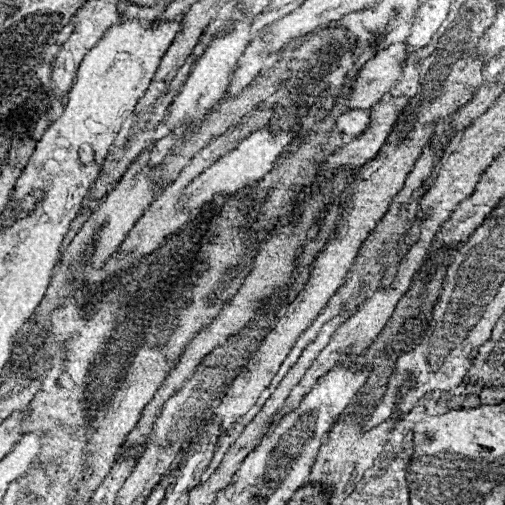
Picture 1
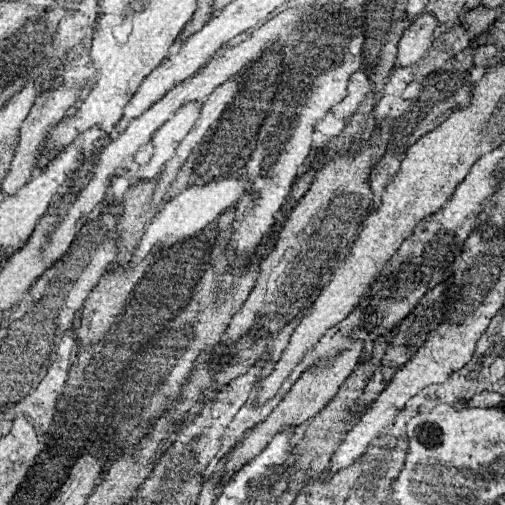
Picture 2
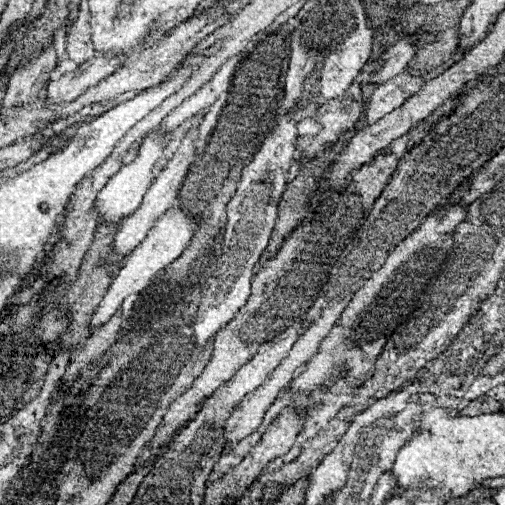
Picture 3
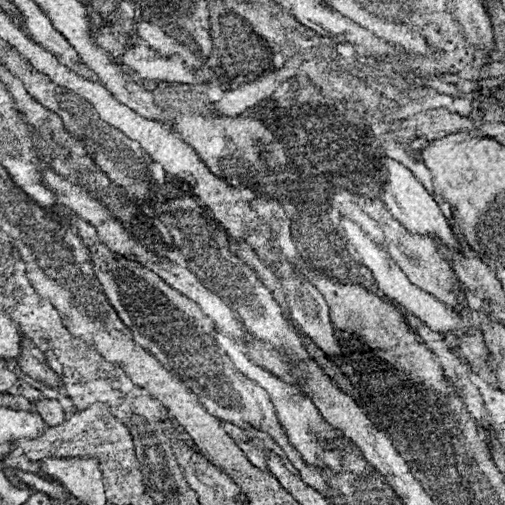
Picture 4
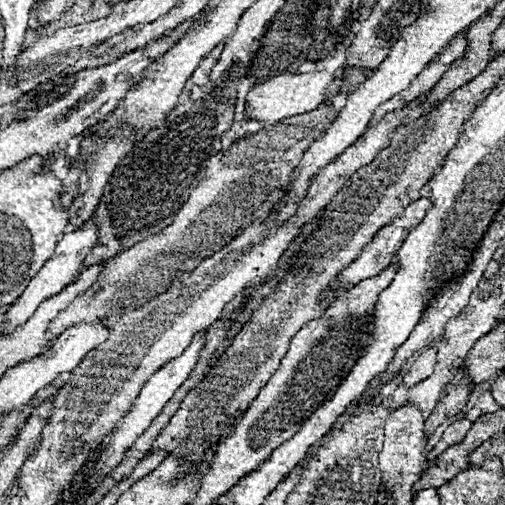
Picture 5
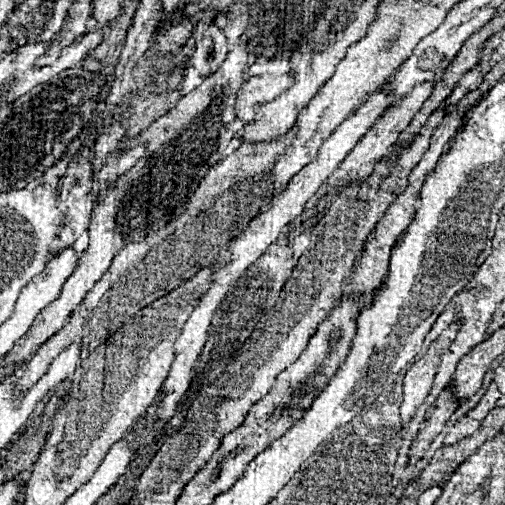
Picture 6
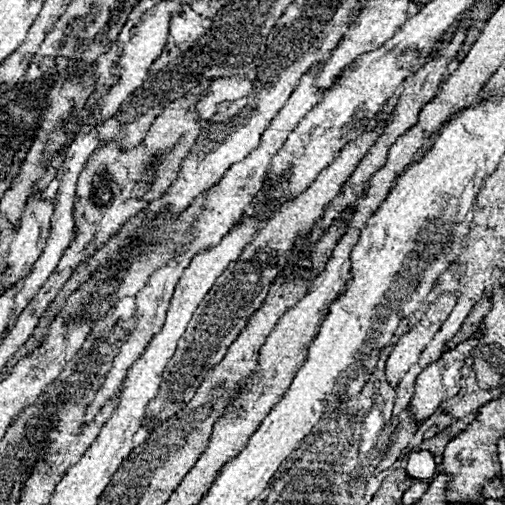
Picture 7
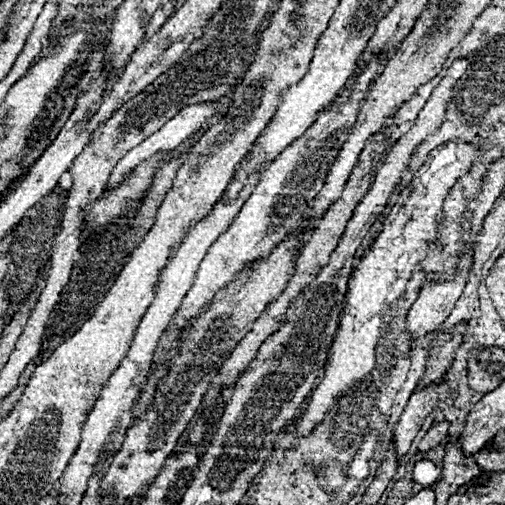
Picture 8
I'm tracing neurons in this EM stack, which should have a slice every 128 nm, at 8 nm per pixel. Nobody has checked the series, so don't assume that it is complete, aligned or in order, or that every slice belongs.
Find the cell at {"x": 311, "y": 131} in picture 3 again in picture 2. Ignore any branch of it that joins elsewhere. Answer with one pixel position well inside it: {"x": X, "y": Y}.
{"x": 332, "y": 126}

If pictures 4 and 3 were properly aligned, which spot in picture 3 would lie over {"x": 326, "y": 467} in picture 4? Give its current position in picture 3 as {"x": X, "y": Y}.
{"x": 196, "y": 483}

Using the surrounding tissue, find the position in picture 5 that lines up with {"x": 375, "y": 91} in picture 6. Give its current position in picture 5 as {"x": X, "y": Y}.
{"x": 367, "y": 97}

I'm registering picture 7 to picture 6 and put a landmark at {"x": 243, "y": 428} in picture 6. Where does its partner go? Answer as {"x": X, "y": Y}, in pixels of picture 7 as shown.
{"x": 226, "y": 423}

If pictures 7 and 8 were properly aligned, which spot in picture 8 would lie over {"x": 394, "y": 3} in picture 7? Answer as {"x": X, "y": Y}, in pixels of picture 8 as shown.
{"x": 375, "y": 12}

